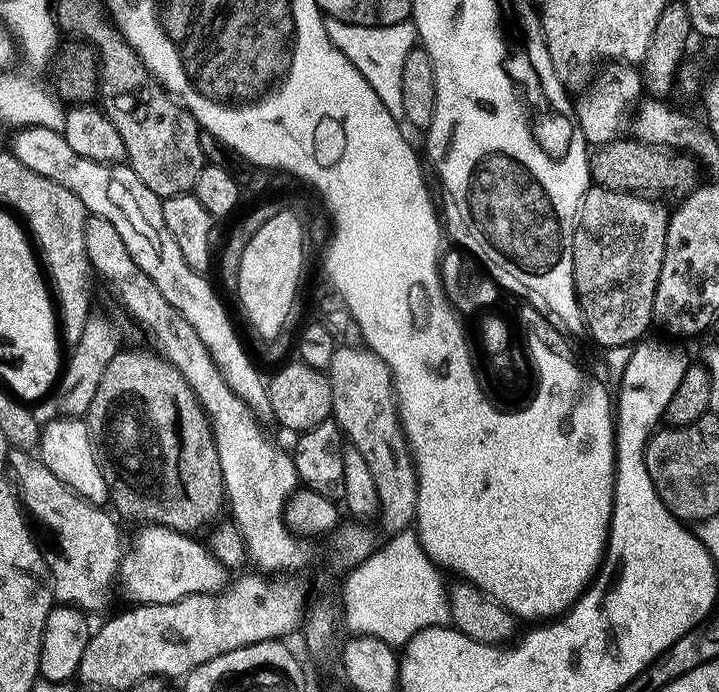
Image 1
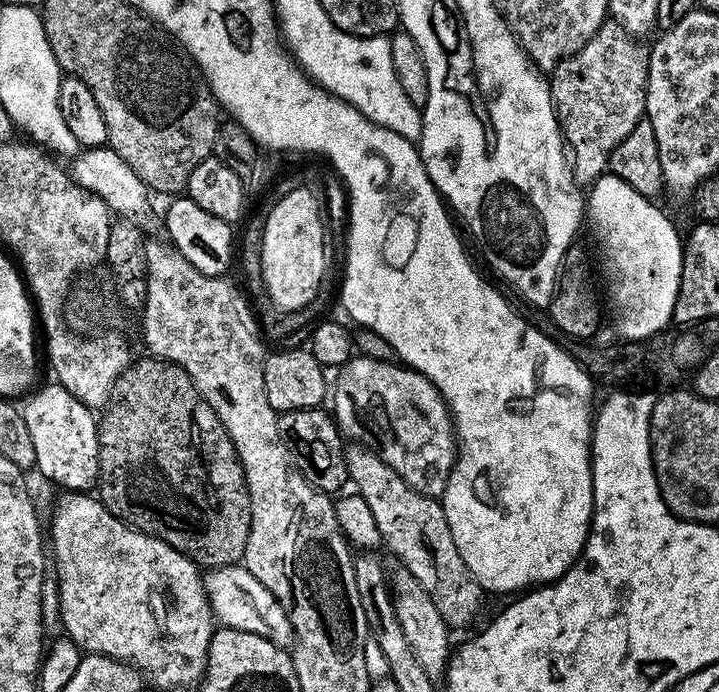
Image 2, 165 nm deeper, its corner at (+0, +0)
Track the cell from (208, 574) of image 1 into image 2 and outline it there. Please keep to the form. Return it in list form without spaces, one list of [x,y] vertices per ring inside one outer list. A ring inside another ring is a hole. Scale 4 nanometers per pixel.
[[[243,564],[209,569],[202,579],[212,615],[223,627],[258,634],[285,650],[295,643],[295,632],[285,608],[274,598],[273,592],[250,574]]]

